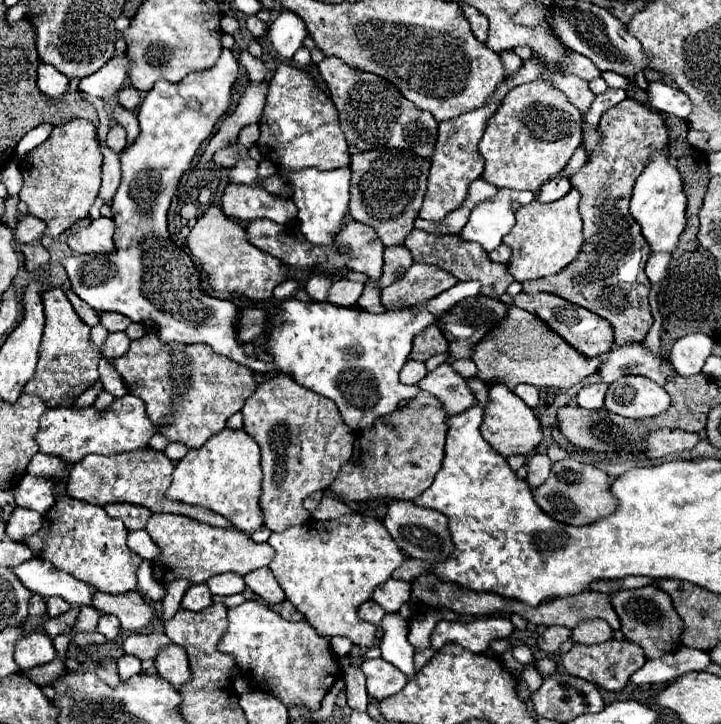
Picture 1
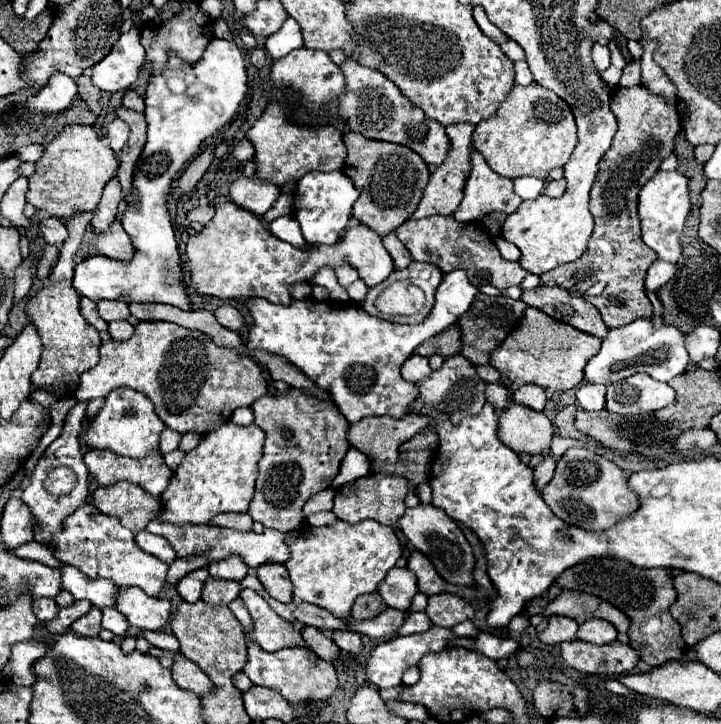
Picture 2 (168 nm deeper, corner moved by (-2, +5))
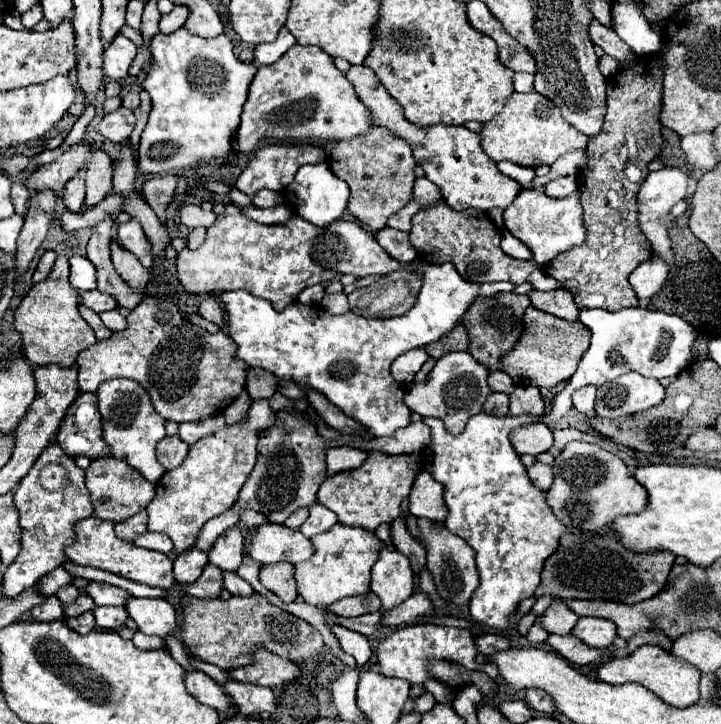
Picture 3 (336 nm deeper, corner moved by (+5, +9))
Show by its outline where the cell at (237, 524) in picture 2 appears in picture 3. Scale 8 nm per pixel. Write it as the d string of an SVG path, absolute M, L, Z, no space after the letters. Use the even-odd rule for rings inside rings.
M244 510L244 514L240 516L240 520L244 522L244 526L260 526L260 524L266 524L268 518L260 512L254 512L254 510Z

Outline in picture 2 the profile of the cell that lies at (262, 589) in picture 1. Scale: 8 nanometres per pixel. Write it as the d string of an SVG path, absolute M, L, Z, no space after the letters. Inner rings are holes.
M263 564L257 568L257 578L271 598L279 602L293 600L293 586L283 564Z

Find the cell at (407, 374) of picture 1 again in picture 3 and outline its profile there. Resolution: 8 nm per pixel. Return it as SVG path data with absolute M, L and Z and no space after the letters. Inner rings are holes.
M414 348L410 352L404 352L404 356L398 356L392 362L394 380L400 384L410 384L426 360L428 360L428 352L424 348Z

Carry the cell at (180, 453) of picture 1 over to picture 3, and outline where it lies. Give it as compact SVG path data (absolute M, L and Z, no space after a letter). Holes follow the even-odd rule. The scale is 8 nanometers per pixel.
M218 414L218 416L210 416L210 418L204 418L204 420L198 420L198 422L184 422L180 424L180 438L186 442L186 444L194 444L198 442L200 438L224 428L226 422L224 422L224 414Z

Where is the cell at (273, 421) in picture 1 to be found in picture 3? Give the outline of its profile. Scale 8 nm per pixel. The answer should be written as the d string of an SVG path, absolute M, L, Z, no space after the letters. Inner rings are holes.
M278 412L280 424L268 428L264 434L260 434L258 440L258 462L248 476L244 488L240 490L240 498L236 504L226 510L224 514L208 520L196 540L196 548L200 550L210 550L216 542L216 538L236 526L240 512L250 508L256 512L262 512L266 518L272 522L276 520L282 524L294 510L302 506L312 506L316 502L316 492L320 484L324 482L326 476L326 448L334 446L338 442L326 440L316 432L316 426L310 424L310 420L302 418L302 414L288 414L288 412ZM276 514L276 518L274 518Z

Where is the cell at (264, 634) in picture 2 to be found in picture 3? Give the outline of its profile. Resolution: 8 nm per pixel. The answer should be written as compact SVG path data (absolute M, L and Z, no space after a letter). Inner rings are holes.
M224 572L224 588L234 596L248 596L254 592L252 586L246 580L242 580L236 572Z

